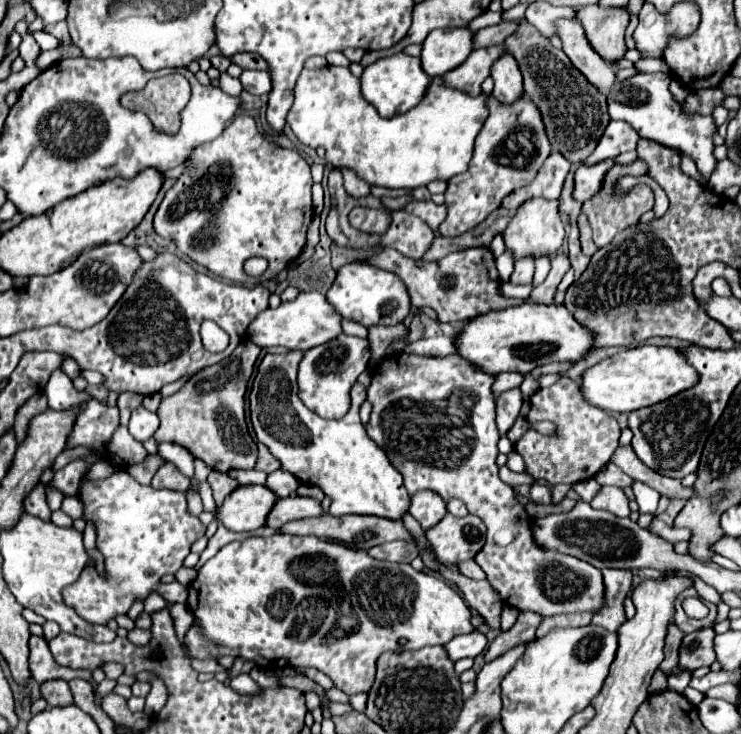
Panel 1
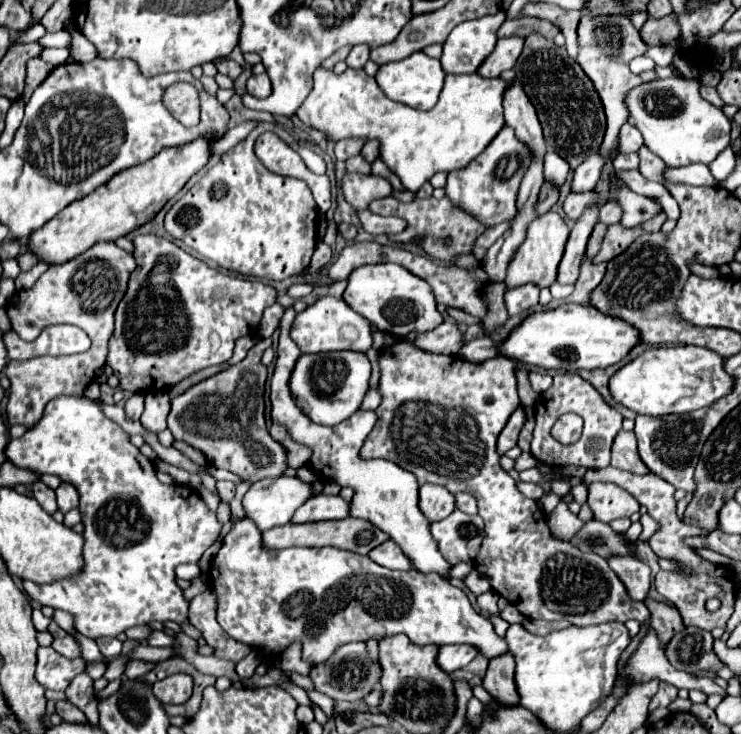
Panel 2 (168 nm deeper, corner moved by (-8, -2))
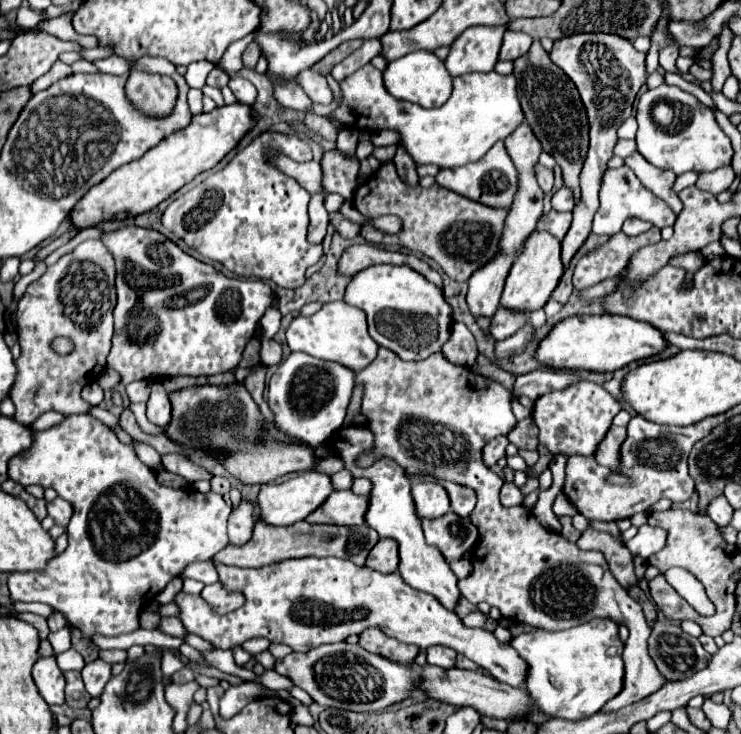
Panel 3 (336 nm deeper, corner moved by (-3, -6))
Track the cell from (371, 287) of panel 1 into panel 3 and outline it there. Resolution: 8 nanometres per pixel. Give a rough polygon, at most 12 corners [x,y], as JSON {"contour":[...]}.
{"contour":[[409,266],[353,276],[373,340],[425,360],[451,334],[443,290]]}

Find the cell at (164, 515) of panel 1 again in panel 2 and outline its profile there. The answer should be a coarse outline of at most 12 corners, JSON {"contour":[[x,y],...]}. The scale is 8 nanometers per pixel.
{"contour":[[50,400],[6,458],[80,494],[84,570],[24,582],[88,638],[186,622],[174,568],[220,522],[102,400]]}

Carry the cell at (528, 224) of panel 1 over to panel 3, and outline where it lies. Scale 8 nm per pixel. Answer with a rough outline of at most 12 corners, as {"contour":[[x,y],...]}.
{"contour":[[533,232],[509,270],[501,306],[541,310],[563,272],[561,246]]}

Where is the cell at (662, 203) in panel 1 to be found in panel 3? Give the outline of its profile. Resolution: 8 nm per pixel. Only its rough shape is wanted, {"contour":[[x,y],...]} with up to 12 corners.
{"contour":[[627,166],[601,178],[593,234],[627,218],[673,226],[673,210]]}

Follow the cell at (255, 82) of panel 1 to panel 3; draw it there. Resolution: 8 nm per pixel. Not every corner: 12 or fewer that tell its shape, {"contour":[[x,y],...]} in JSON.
{"contour":[[241,76],[229,80],[239,102],[253,104],[255,86]]}

